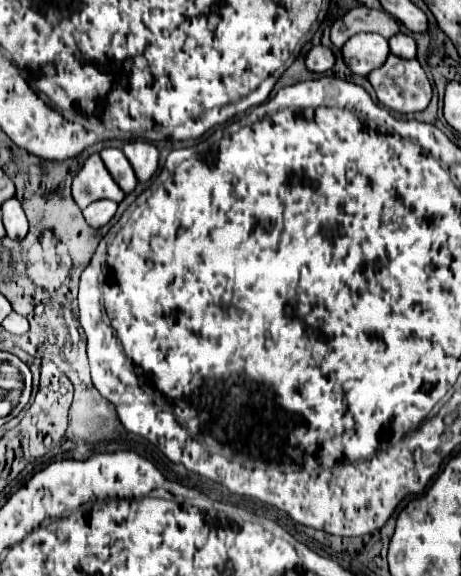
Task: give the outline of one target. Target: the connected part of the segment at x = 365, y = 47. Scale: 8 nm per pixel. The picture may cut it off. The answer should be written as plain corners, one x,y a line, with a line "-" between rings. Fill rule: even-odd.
377,33
353,35
341,49
345,65
355,75
369,75
373,69
381,67
389,55
387,39

